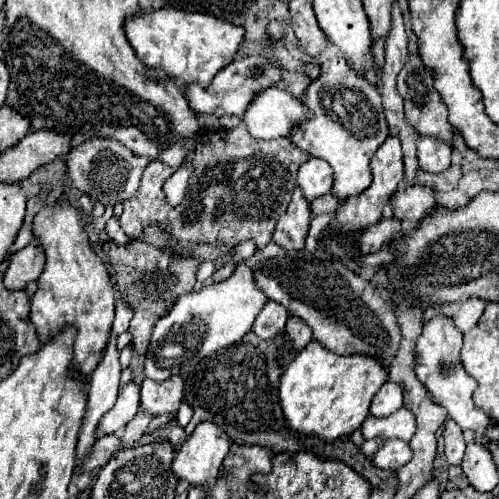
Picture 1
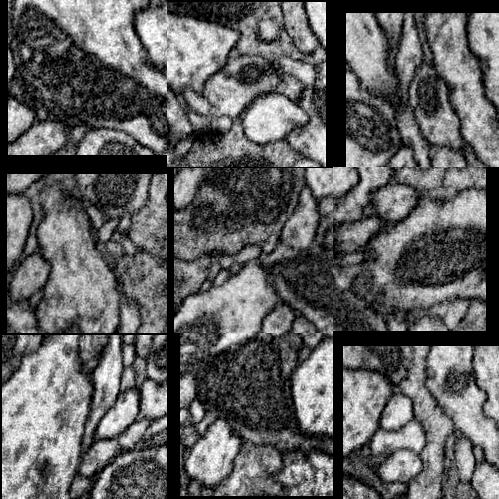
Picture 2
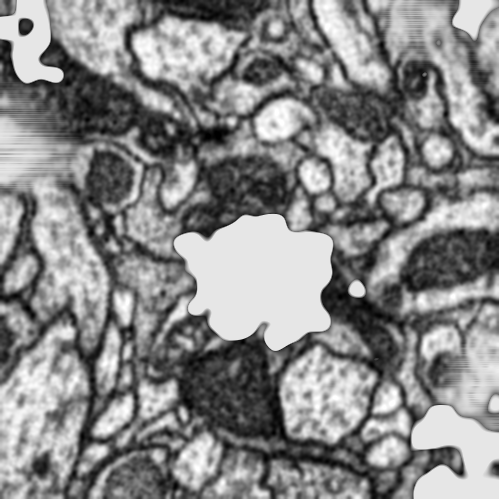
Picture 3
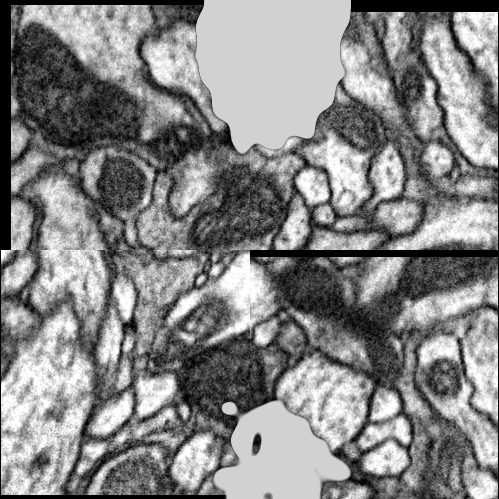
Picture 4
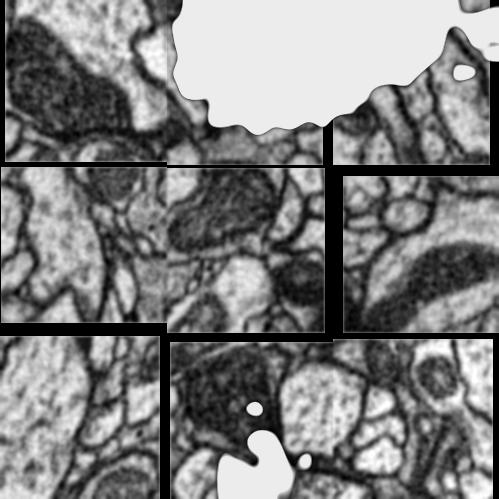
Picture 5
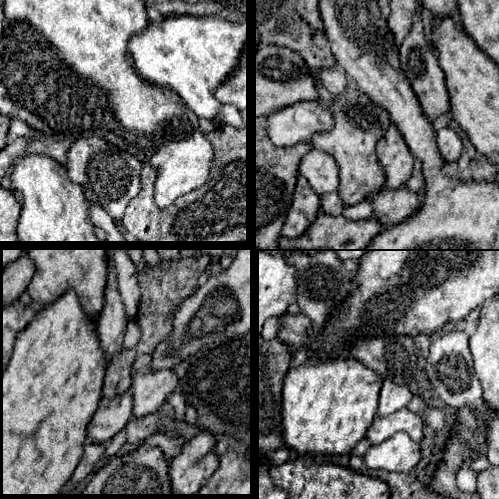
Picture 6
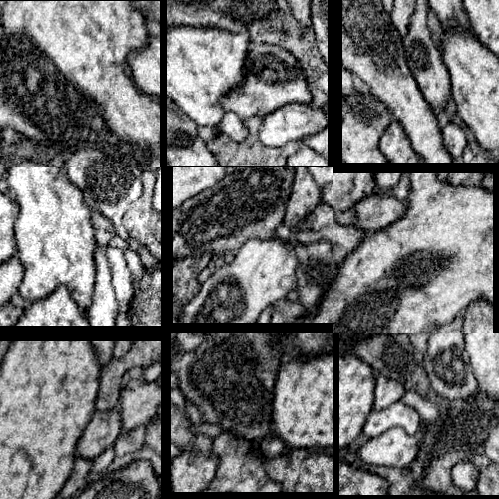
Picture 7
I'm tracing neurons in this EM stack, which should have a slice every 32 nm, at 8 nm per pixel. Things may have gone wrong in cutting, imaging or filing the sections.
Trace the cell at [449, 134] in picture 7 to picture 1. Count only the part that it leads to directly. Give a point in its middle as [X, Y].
[433, 157]

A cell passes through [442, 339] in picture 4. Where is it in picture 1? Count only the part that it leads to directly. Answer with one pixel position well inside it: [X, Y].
[439, 366]

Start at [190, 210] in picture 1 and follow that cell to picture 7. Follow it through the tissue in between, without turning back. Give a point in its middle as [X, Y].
[248, 205]

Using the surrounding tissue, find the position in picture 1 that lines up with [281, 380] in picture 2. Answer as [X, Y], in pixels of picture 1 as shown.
[268, 383]

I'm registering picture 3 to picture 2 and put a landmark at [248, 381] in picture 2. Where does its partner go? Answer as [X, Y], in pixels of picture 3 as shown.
[235, 384]

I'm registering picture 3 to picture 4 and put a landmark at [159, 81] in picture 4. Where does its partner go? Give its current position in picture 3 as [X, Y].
[148, 77]

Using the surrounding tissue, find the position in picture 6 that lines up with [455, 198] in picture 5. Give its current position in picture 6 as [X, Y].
[451, 188]

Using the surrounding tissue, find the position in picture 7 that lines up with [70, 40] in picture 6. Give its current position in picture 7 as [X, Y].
[67, 50]

